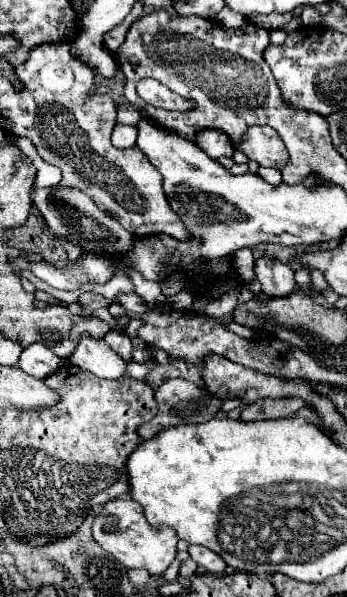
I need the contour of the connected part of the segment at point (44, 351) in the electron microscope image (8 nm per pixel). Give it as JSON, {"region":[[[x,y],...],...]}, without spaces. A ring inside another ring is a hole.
{"region":[[[33,344],[21,352],[17,366],[21,370],[25,370],[27,374],[43,380],[61,368],[61,358],[57,354],[53,354],[51,348],[43,346],[43,344]]]}

